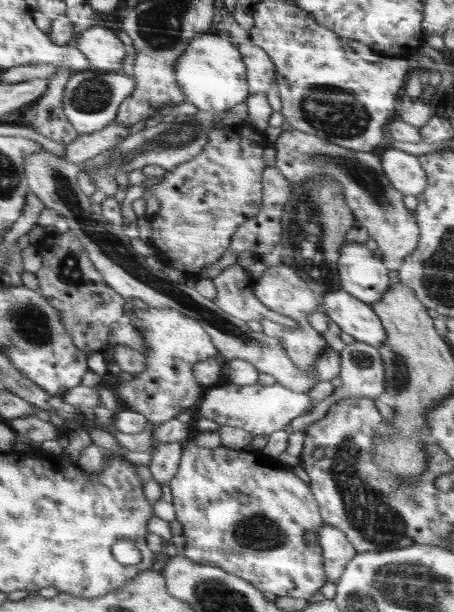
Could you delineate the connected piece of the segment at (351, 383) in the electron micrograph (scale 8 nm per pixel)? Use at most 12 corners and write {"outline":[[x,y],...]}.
{"outline":[[356,341],[339,352],[342,386],[291,420],[305,431],[343,399],[384,397],[379,350]]}

